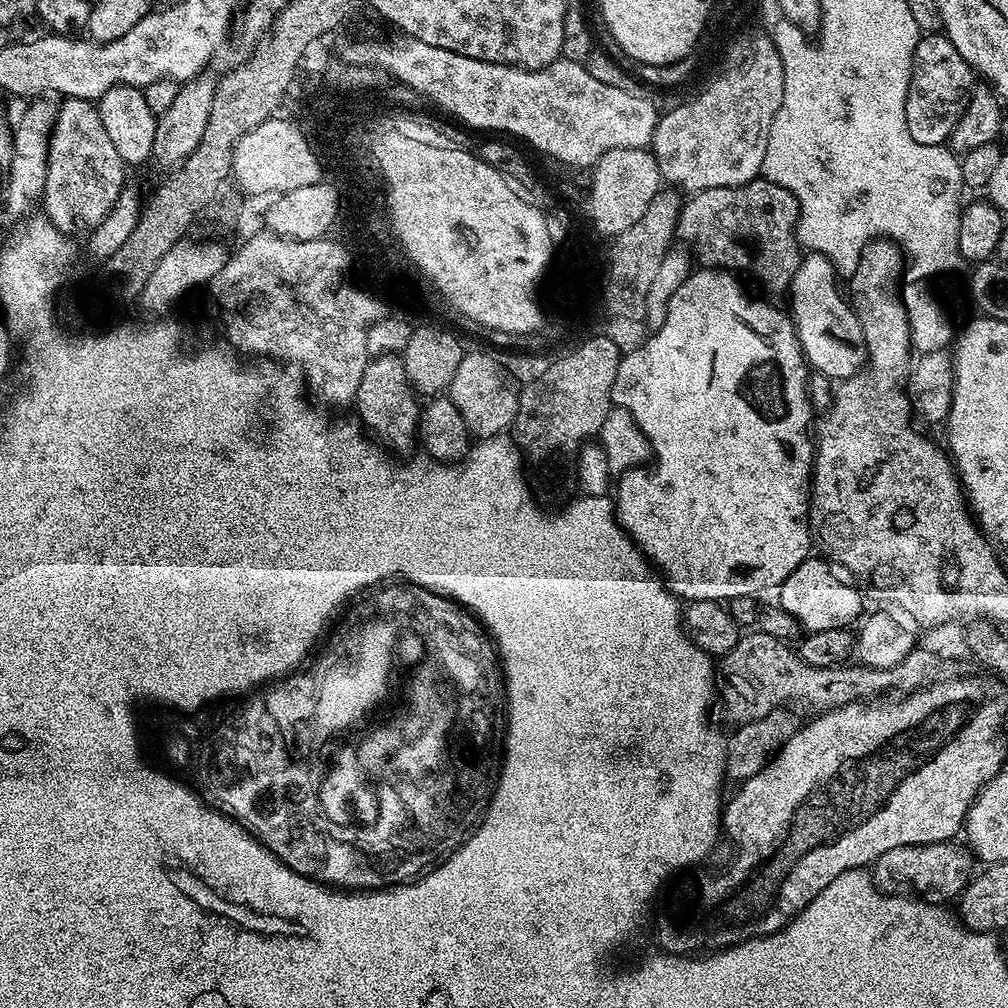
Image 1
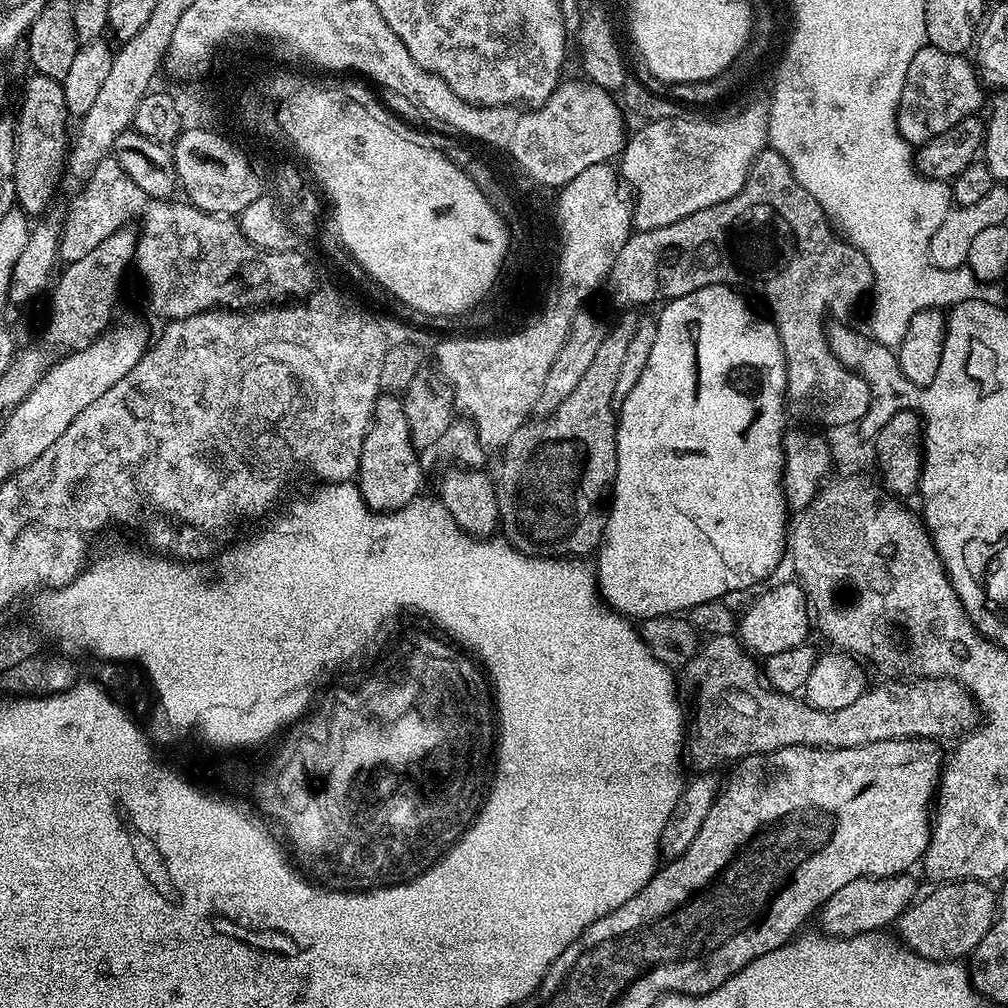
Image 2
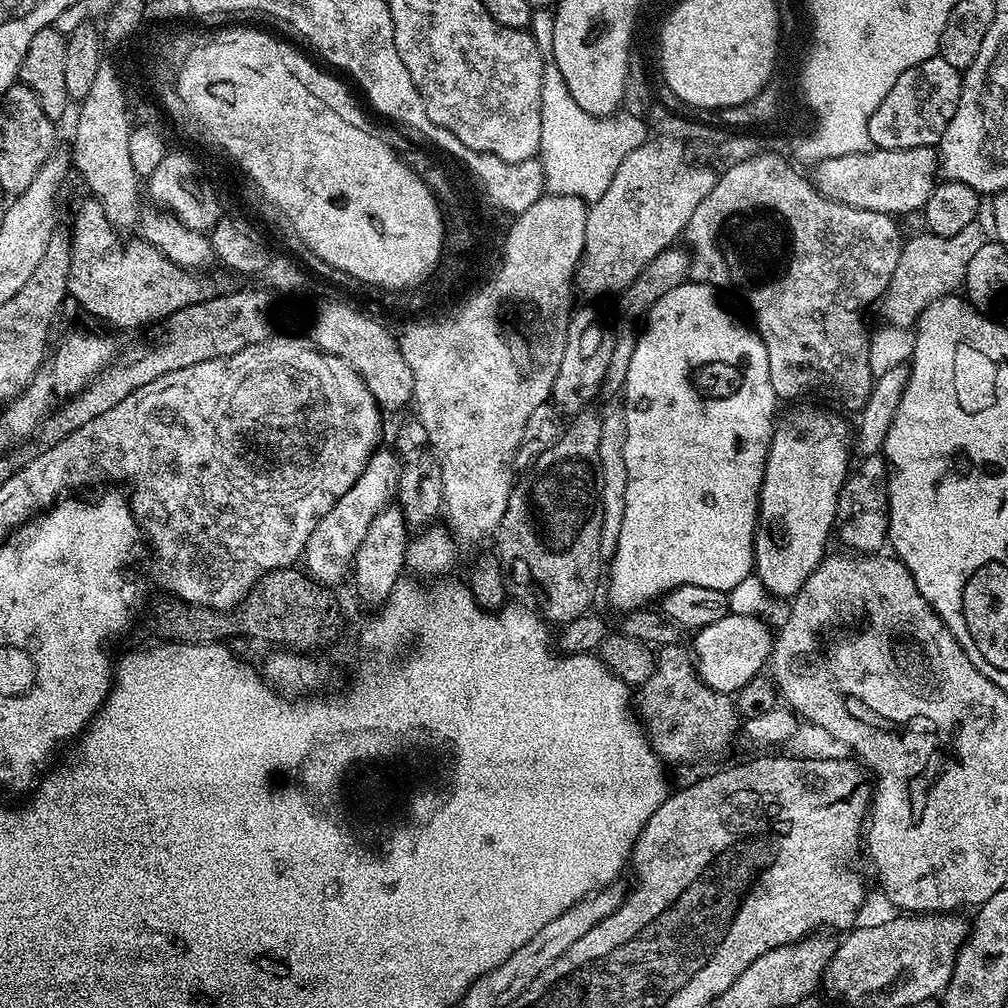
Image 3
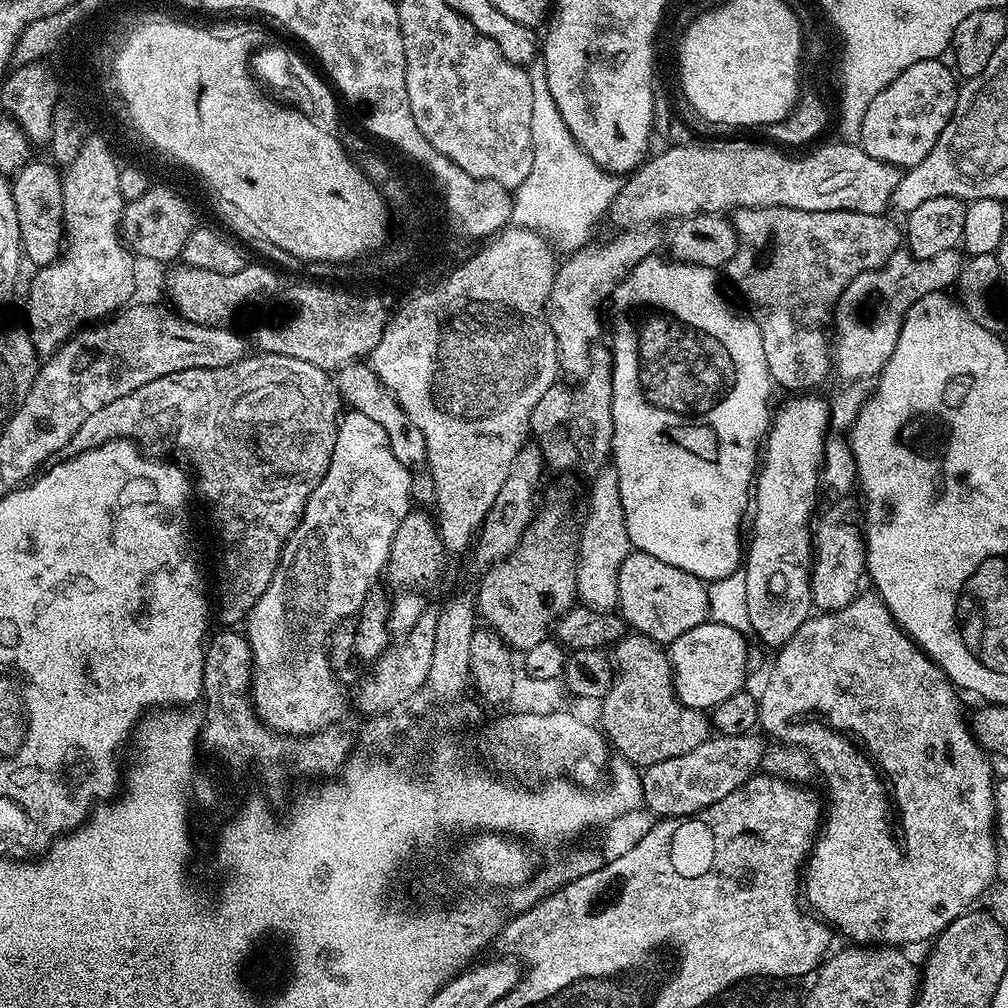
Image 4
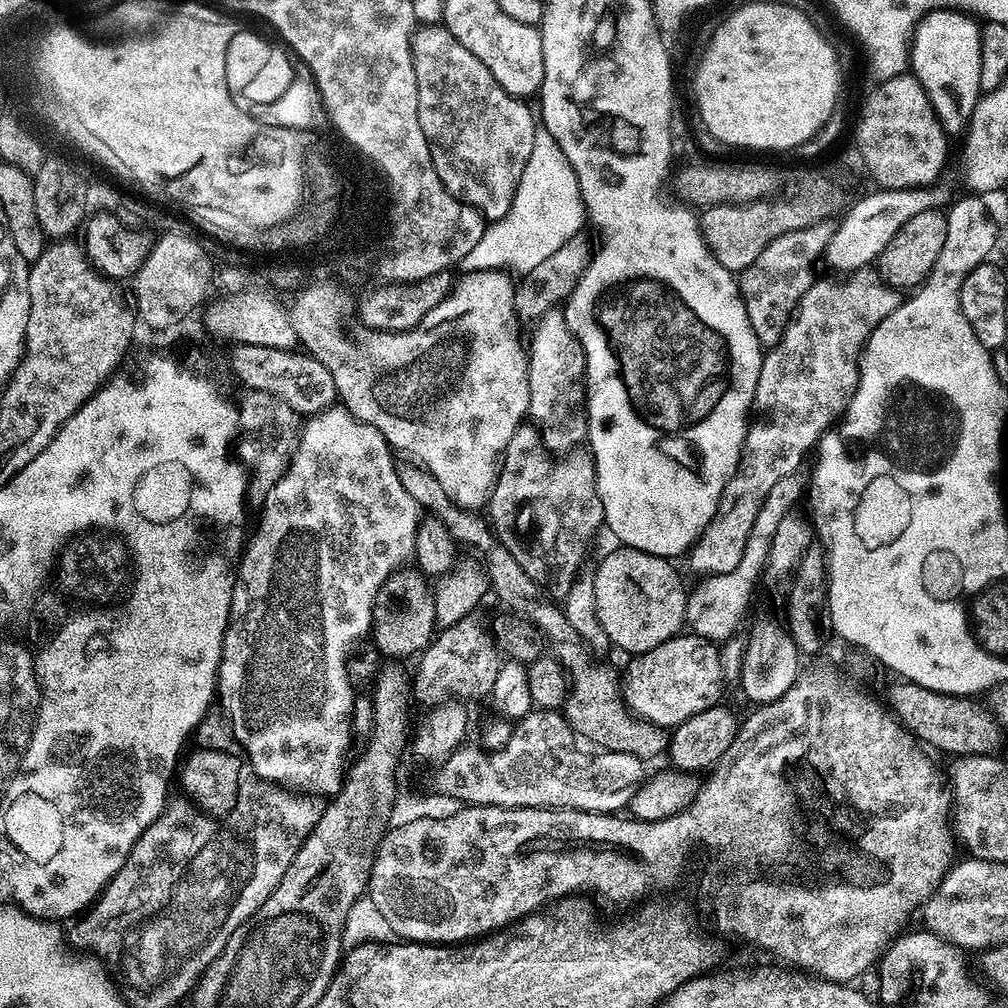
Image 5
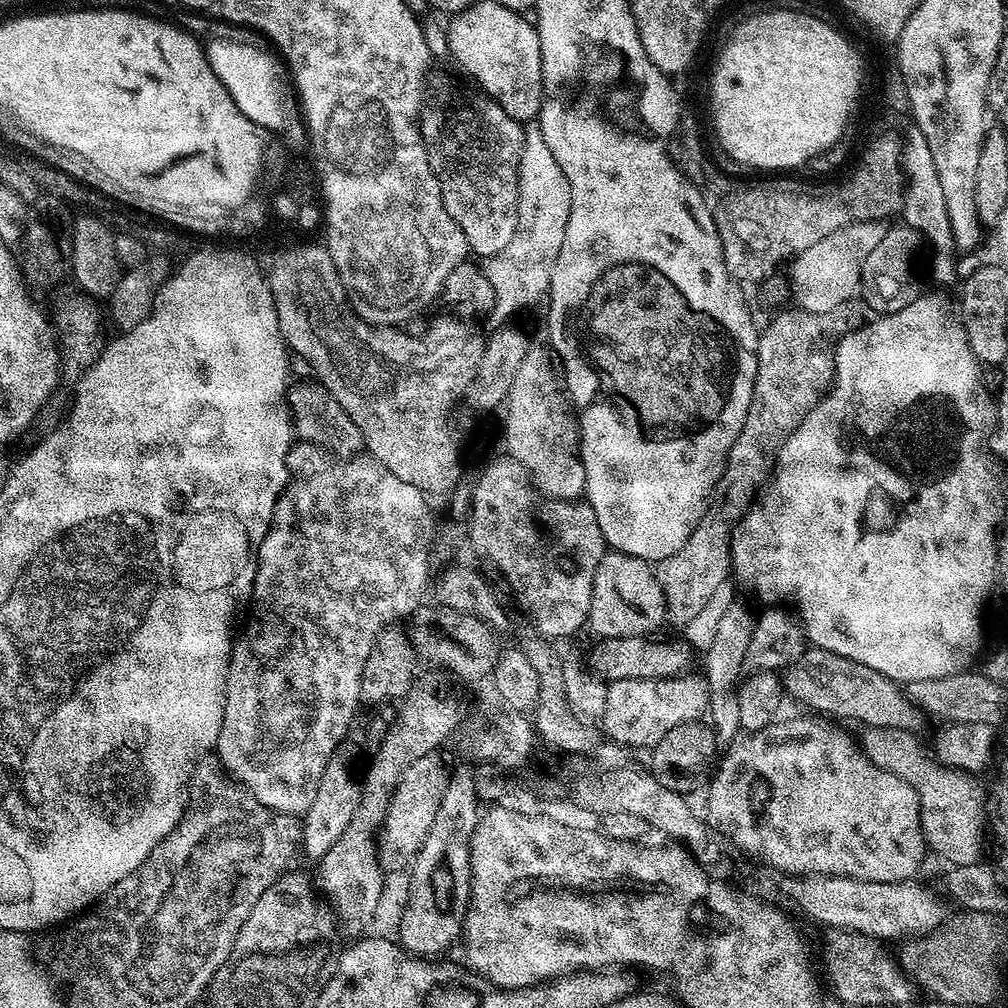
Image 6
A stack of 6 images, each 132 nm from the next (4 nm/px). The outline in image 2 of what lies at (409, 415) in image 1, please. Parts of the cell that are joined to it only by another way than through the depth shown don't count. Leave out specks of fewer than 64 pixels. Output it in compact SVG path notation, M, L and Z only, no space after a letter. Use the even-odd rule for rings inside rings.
M396 394L381 395L376 401L366 442L362 442L358 487L365 504L374 512L396 512L417 499L424 484L420 456L421 453L412 445L410 422L406 422L403 399Z

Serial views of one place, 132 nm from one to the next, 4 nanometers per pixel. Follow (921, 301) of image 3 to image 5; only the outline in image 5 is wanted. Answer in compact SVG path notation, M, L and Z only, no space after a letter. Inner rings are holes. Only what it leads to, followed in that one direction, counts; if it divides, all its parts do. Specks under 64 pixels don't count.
M871 267L857 268L841 280L844 280L841 284L827 284L820 279L812 283L810 290L800 300L800 307L789 321L780 343L771 345L763 353L764 361L760 367L754 401L757 416L756 420L754 416L749 423L740 464L730 482L726 482L726 490L722 490L714 518L686 556L689 566L700 572L701 577L725 574L726 571L734 570L734 566L741 561L746 540L750 537L750 530L767 494L777 481L794 471L809 455L808 451L811 448L813 451L819 445L821 436L843 417L860 384L860 359L864 345L882 318L886 318L902 303L901 293L885 284L879 271Z

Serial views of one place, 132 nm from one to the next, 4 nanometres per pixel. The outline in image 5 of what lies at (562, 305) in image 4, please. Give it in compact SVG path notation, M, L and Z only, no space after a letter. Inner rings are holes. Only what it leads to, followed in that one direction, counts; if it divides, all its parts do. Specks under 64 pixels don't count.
M559 307L552 308L535 321L536 333L530 340L528 381L530 402L528 416L540 430L549 451L554 454L568 454L571 448L585 443L588 435L588 410L586 407L587 362L583 346L576 333L566 322L566 316Z

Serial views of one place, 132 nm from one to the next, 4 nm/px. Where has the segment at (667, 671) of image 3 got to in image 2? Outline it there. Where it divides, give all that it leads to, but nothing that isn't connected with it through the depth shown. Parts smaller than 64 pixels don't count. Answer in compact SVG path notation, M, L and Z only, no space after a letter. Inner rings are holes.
M735 635L713 636L704 641L682 668L682 688L688 691L686 704L690 709L690 719L686 724L686 756L692 759L696 770L716 770L723 760L739 762L745 756L782 750L786 746L805 744L815 748L857 748L879 740L952 736L956 728L971 730L978 724L978 709L972 693L955 680L916 678L911 682L884 682L888 684L869 687L854 702L850 702L850 706L827 712L810 707L795 695L769 688L762 675L761 665Z

